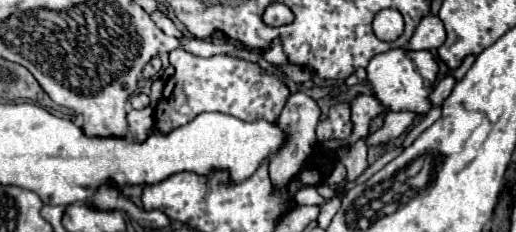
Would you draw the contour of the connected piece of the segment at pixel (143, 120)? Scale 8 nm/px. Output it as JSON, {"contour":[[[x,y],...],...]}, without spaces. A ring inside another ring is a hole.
{"contour":[[[144,107],[144,109],[132,109],[128,115],[126,115],[126,121],[128,121],[128,129],[130,133],[138,139],[138,141],[144,141],[150,127],[154,125],[154,109],[152,107]]]}

